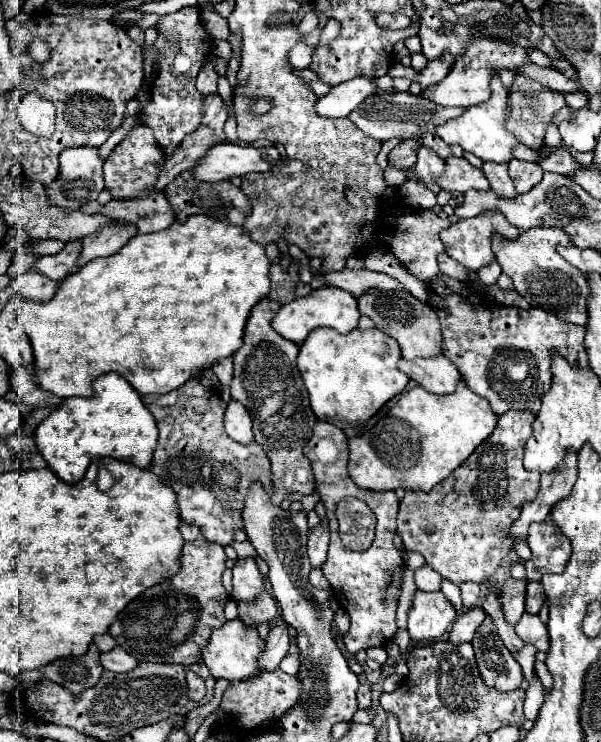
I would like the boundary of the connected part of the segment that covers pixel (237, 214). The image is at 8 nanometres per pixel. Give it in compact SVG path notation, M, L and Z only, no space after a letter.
M190 171L180 173L166 189L164 189L166 199L170 201L176 221L182 221L190 215L206 215L206 217L214 217L214 219L226 219L232 225L242 225L244 217L250 213L250 203L248 197L242 193L240 187L232 185L230 181L218 181L218 183L202 183L196 181Z

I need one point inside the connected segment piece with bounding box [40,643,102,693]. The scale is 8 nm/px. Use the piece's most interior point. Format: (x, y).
(75, 673)

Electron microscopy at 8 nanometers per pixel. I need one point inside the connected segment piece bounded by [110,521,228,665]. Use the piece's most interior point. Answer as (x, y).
(173, 624)

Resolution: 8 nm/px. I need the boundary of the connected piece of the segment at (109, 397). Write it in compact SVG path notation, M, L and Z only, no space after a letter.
M106 373L94 381L92 399L70 397L56 411L52 411L34 431L38 451L46 459L48 467L72 485L80 481L92 461L112 457L136 465L148 467L158 441L158 427L152 413L144 407L138 393L118 373Z

